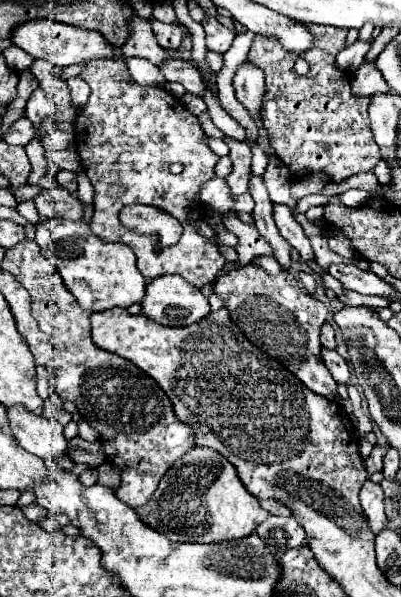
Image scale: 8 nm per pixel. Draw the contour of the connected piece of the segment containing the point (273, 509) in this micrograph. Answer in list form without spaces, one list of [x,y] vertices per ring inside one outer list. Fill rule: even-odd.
[[[264,499],[264,501],[260,501],[260,507],[266,509],[270,515],[284,515],[284,517],[290,517],[290,515],[292,515],[282,503],[278,503],[278,501],[274,501],[274,499]]]

